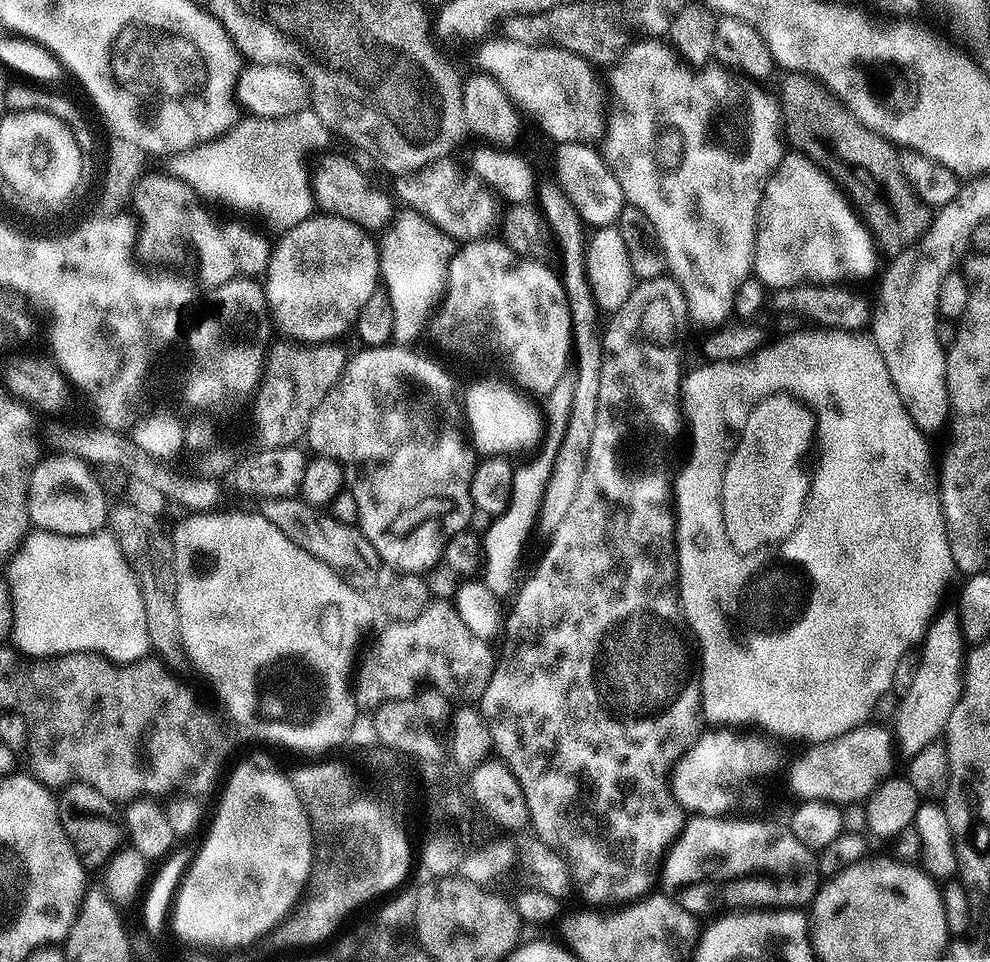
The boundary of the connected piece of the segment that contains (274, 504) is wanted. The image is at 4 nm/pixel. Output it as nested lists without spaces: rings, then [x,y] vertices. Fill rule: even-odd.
[[[294,496],[261,499],[258,511],[266,522],[274,522],[274,526],[278,526],[278,530],[282,530],[290,542],[302,546],[306,554],[314,554],[318,562],[326,562],[326,566],[330,566],[330,570],[334,570],[334,574],[338,574],[350,586],[361,590],[375,586],[382,565],[374,546],[370,546],[356,524],[338,522],[327,511],[312,508],[305,500]]]

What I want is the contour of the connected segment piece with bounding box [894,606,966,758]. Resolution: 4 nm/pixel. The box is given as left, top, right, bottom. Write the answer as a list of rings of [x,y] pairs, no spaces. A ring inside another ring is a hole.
[[[941,607],[932,617],[932,622],[919,645],[914,682],[895,707],[894,738],[903,755],[905,752],[905,757],[910,758],[918,754],[918,750],[930,746],[930,742],[945,735],[950,714],[954,714],[954,706],[958,706],[960,696],[964,692],[965,659],[966,645],[959,611],[955,607]]]

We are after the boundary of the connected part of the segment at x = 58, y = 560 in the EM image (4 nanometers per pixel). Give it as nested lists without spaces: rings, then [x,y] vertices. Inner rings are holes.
[[[29,531],[6,571],[12,595],[12,640],[17,653],[28,658],[55,658],[71,652],[94,652],[116,666],[135,664],[149,655],[142,590],[138,590],[138,578],[134,578],[134,570],[130,570],[111,531],[91,532],[88,536]]]

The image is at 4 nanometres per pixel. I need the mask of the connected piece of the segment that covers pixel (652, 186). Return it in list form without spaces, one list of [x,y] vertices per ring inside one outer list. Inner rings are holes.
[[[656,40],[644,43],[648,44],[640,44],[637,48],[635,45],[623,57],[622,65],[624,64],[624,68],[616,66],[611,69],[611,72],[613,72],[610,88],[611,91],[613,88],[616,94],[616,104],[620,109],[617,110],[613,117],[612,115],[609,117],[608,133],[606,143],[603,145],[605,148],[602,148],[602,155],[604,161],[608,163],[608,169],[614,174],[614,178],[618,178],[618,186],[622,186],[625,201],[631,207],[642,210],[642,214],[646,214],[646,218],[652,223],[652,228],[655,230],[656,237],[660,243],[660,249],[664,252],[667,271],[672,279],[679,282],[681,290],[684,291],[689,317],[693,321],[696,319],[700,324],[720,326],[733,315],[735,296],[738,294],[742,284],[754,272],[752,263],[754,262],[754,250],[756,249],[756,219],[758,218],[760,203],[764,197],[764,187],[768,185],[768,179],[774,175],[776,167],[786,155],[786,140],[782,135],[782,121],[780,118],[782,108],[779,103],[776,105],[774,101],[768,98],[756,100],[752,105],[748,105],[744,101],[743,94],[740,93],[739,86],[732,84],[731,78],[727,76],[729,73],[723,67],[706,66],[697,73],[699,74],[698,76],[692,76],[690,74],[692,72],[677,60],[667,43]]]

